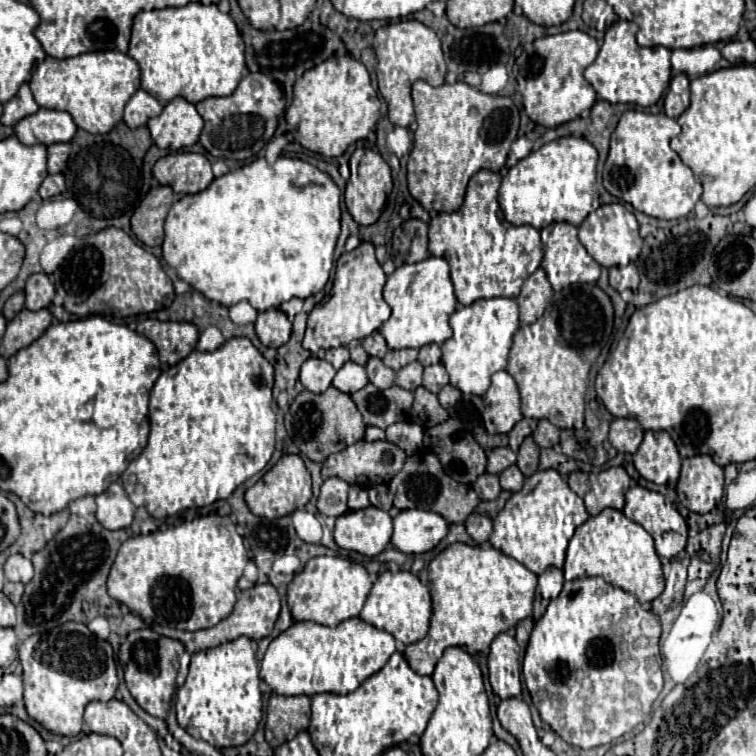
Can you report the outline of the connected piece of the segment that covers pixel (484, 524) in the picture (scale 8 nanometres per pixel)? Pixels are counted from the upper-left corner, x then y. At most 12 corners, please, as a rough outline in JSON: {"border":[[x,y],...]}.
{"border":[[480,513],[466,519],[468,535],[486,543],[492,533],[492,519]]}

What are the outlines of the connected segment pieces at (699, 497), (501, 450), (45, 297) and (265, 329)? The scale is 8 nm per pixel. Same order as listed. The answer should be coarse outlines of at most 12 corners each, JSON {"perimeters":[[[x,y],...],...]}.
{"perimeters":[[[710,455],[682,461],[678,501],[708,513],[724,473]],[[510,447],[488,451],[486,471],[500,475],[516,463],[516,453]],[[46,273],[26,279],[26,309],[38,311],[52,303],[54,285]],[[280,309],[258,313],[256,335],[266,347],[288,343],[292,323]]]}

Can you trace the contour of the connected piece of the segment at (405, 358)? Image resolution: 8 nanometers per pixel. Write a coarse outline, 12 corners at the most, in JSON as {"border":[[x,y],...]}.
{"border":[[418,349],[388,351],[384,365],[398,371],[416,361]]}

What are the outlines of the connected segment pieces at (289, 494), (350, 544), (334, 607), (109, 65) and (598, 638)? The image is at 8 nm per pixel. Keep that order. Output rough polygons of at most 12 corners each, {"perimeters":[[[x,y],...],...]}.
{"perimeters":[[[284,455],[246,503],[268,519],[304,509],[312,481],[300,455]],[[376,507],[336,519],[338,547],[380,555],[392,537],[392,517]],[[314,557],[286,593],[294,621],[358,617],[372,581],[362,565]],[[120,51],[46,57],[28,85],[40,107],[106,133],[140,89]],[[602,577],[566,581],[522,677],[582,749],[650,713],[658,615]]]}

